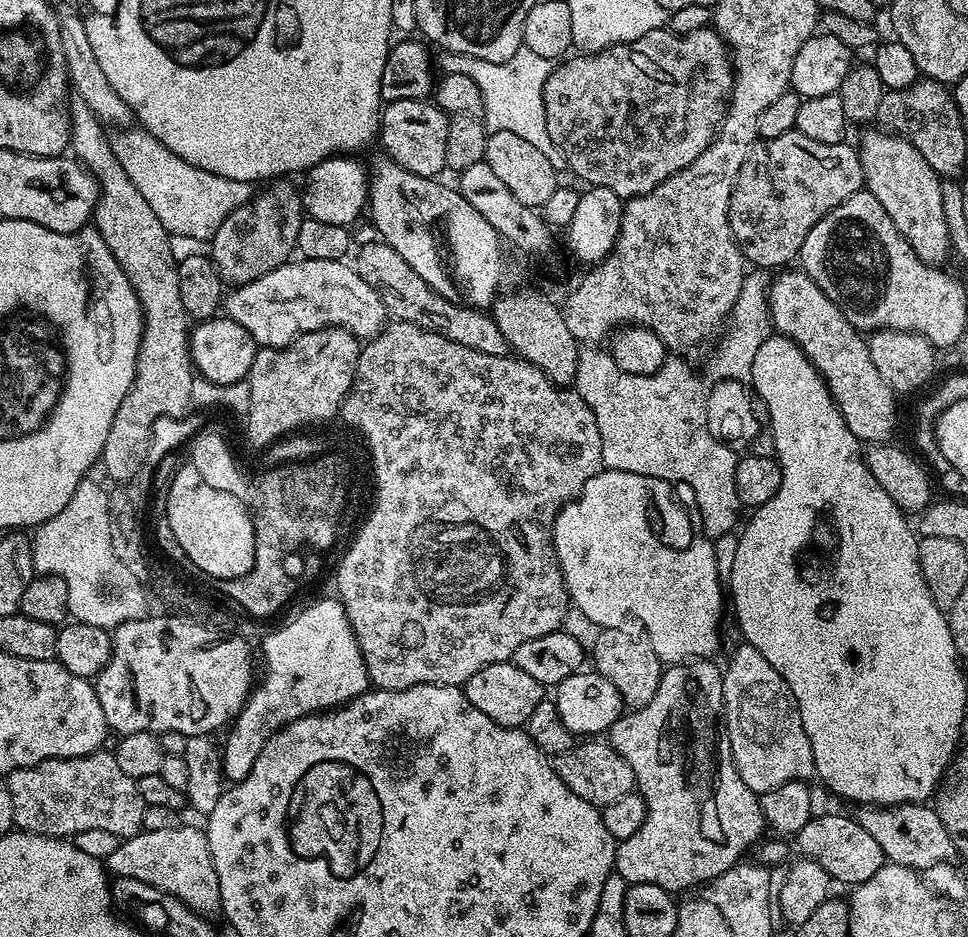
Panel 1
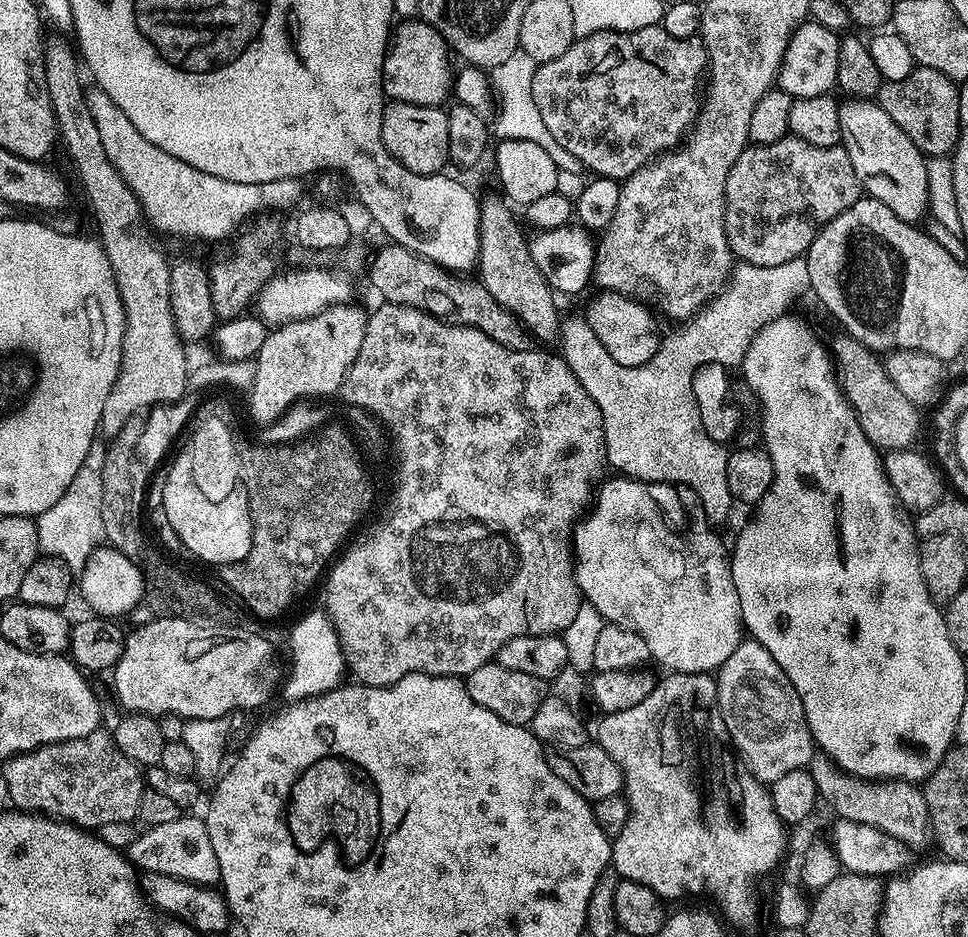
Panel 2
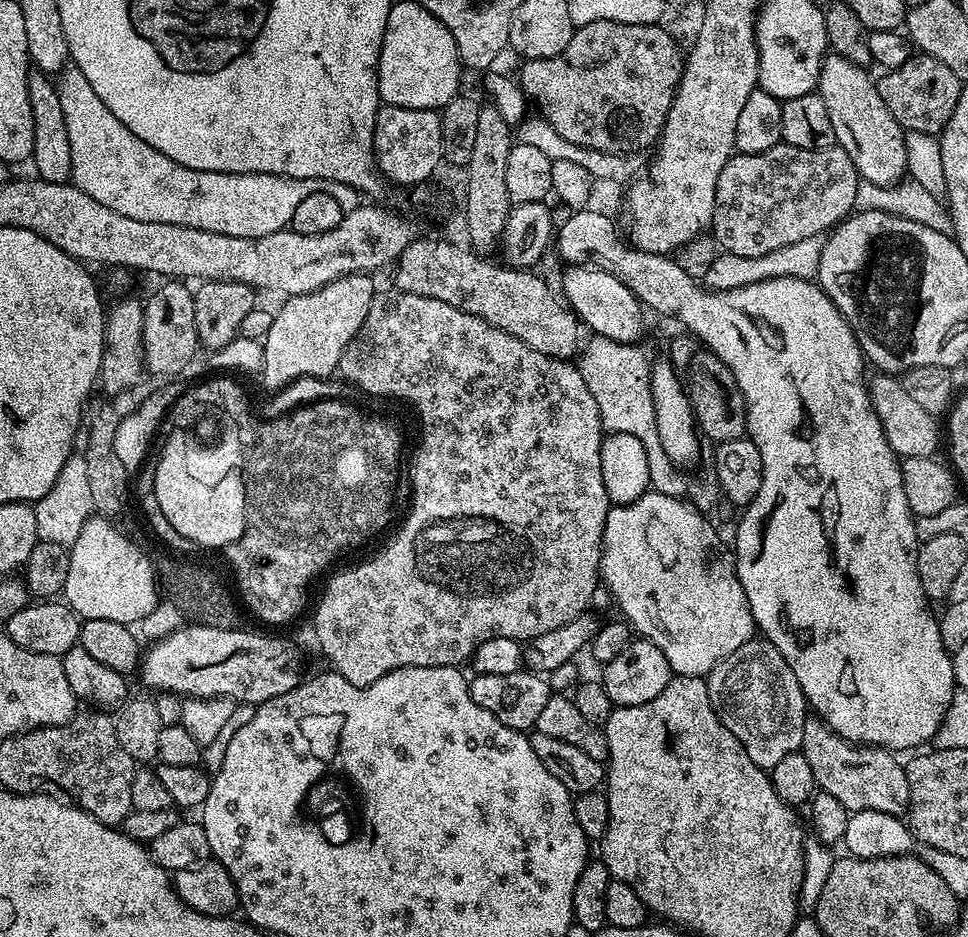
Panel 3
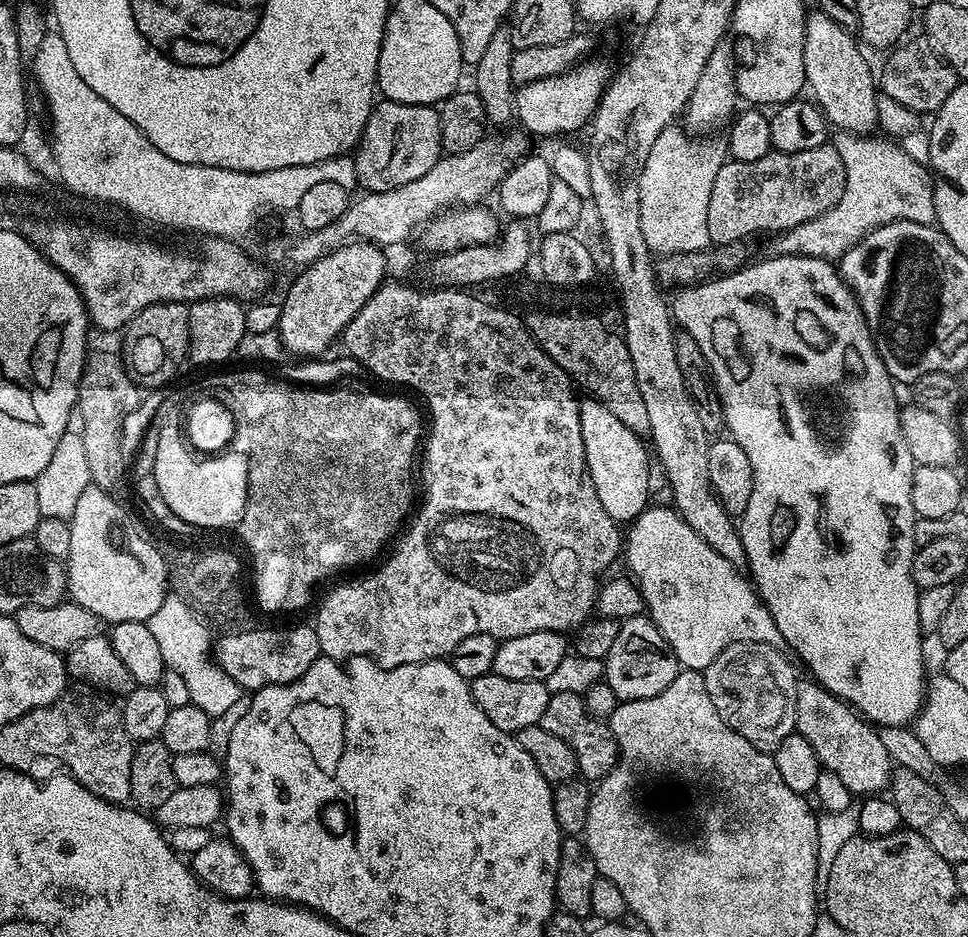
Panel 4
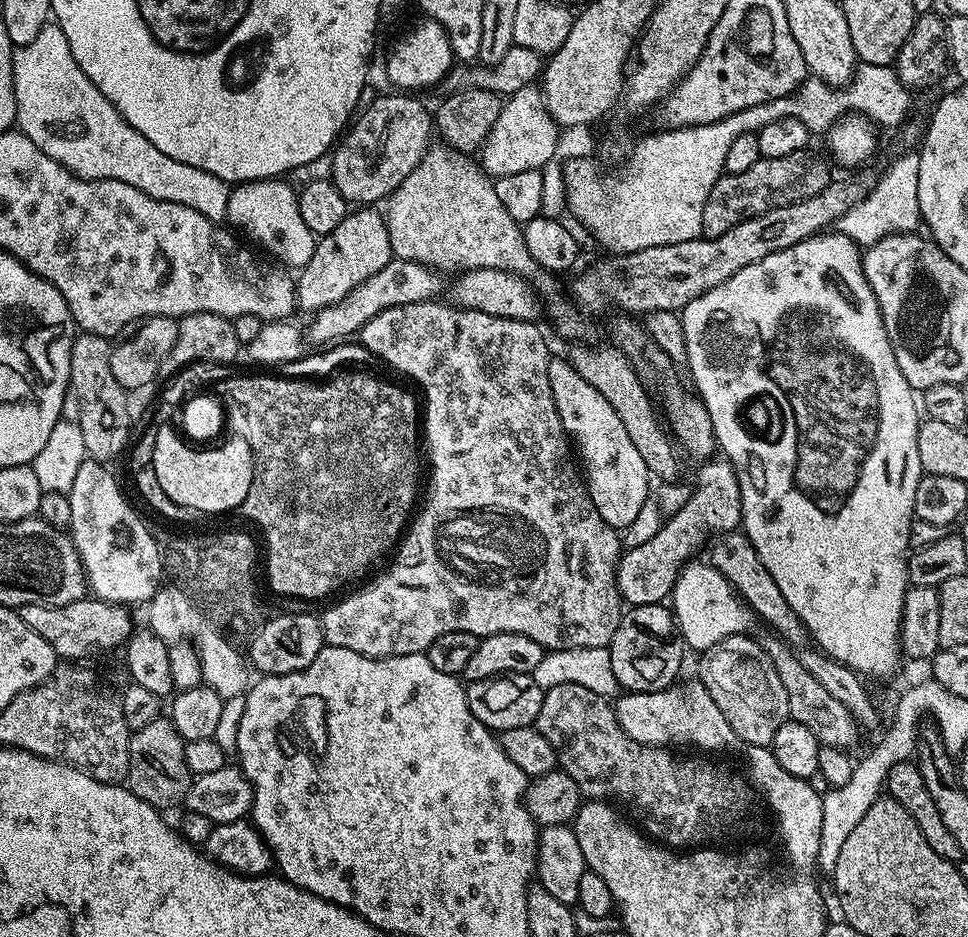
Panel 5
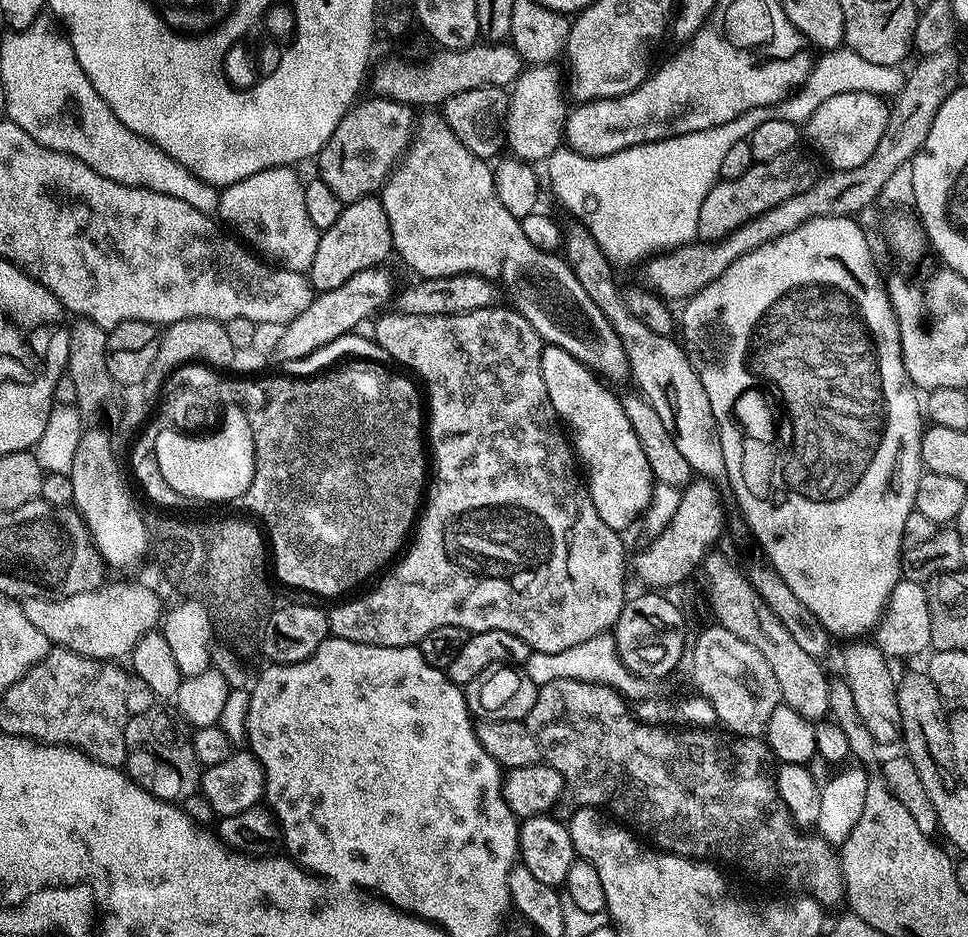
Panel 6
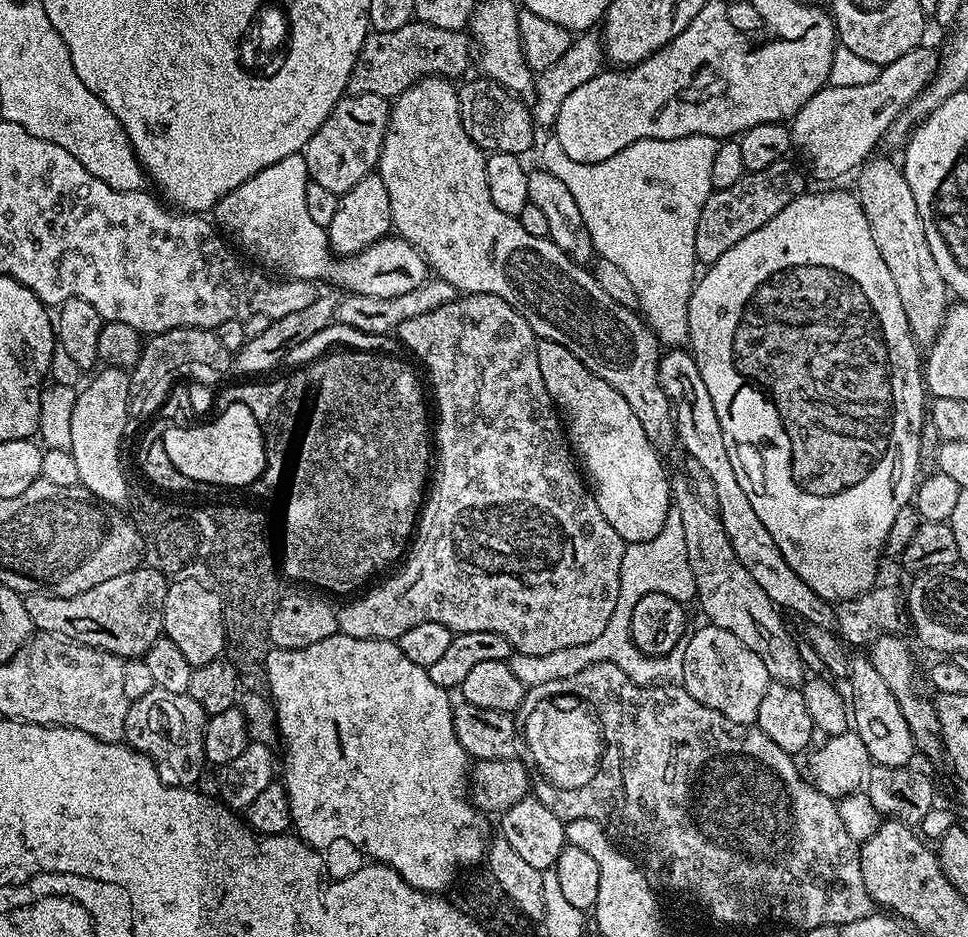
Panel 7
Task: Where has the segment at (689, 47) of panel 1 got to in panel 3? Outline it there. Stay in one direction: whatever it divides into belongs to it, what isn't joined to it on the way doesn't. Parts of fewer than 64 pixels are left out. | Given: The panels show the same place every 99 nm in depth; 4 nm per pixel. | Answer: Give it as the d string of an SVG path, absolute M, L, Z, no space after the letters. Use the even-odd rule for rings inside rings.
M590 22L586 26L576 28L570 38L570 46L562 50L562 54L554 54L554 58L538 58L537 60L524 60L521 63L520 76L518 83L529 101L540 104L539 115L547 120L558 134L566 142L574 142L574 146L589 148L595 152L611 152L613 154L640 154L645 150L651 149L659 141L660 133L664 131L664 123L668 117L668 111L672 108L672 99L676 97L676 87L680 85L680 76L684 72L685 53L680 53L680 48L676 45L677 37L668 32L660 24L627 24L626 22Z

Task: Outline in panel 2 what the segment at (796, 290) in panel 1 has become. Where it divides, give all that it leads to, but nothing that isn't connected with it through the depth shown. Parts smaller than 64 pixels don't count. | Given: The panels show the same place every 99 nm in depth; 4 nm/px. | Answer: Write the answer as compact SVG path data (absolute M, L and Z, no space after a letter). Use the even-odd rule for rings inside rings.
M840 334L836 341L831 341L830 355L836 366L840 387L866 438L870 438L877 450L912 448L920 432L921 413L898 391L898 386L890 382L884 369L884 360L847 334Z

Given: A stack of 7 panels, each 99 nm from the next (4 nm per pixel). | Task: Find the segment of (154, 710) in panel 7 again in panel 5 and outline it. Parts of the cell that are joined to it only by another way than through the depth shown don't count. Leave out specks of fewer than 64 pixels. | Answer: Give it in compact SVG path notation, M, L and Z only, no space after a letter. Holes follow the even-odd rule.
M157 718L150 726L135 729L129 735L130 770L126 786L142 802L161 810L167 810L171 804L179 805L187 794L194 779L192 772L186 766L184 746L186 741L178 734L171 719Z

